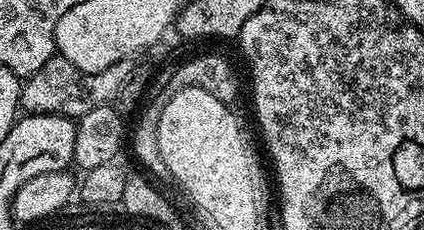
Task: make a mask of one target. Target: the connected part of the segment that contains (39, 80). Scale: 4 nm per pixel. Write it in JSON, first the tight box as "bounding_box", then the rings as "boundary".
{"bounding_box":[19,55,128,119],"boundary":[[[56,55],[49,59],[49,63],[45,63],[45,67],[22,82],[19,91],[20,110],[24,114],[56,113],[62,117],[78,119],[85,115],[85,111],[93,111],[93,107],[114,102],[121,83],[125,83],[128,68],[128,62],[122,61],[113,67],[105,67],[105,71],[86,73],[73,67],[69,59]]]}

